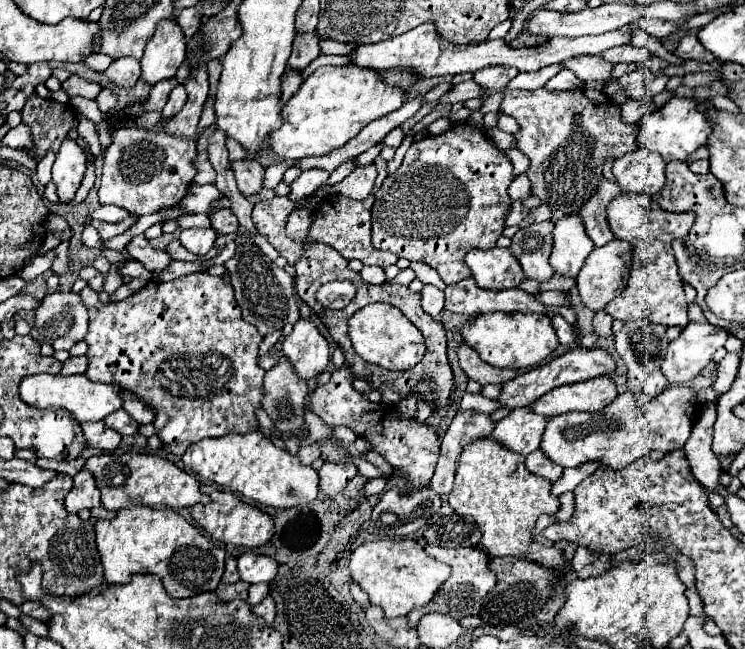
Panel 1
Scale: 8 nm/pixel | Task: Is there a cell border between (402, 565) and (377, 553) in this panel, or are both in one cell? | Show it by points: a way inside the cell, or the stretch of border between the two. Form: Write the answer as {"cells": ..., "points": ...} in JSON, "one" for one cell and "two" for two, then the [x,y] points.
{"cells":"one","points":[[391,557]]}

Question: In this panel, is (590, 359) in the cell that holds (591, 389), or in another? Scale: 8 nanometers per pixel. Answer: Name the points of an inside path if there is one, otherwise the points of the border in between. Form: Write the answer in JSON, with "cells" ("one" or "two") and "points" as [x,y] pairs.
{"cells":"two","points":[[529,408],[530,404],[533,404],[546,392],[550,392],[550,390],[558,386],[585,382],[600,376],[610,376]]}

